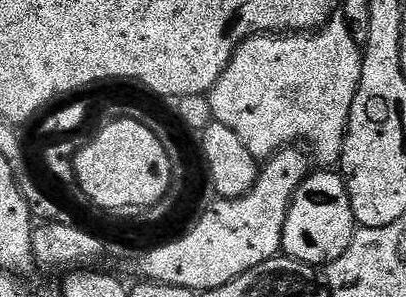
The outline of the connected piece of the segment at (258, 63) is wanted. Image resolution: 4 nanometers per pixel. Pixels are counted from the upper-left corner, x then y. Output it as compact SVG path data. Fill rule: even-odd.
M332 18L322 28L310 34L256 34L239 45L239 49L233 54L233 58L229 62L229 66L221 74L221 78L214 88L211 89L209 93L211 115L214 123L229 126L229 130L233 130L233 134L237 134L237 138L241 138L241 142L245 142L245 150L249 150L249 154L253 154L256 161L266 161L275 153L282 151L283 148L295 146L302 142L304 145L311 144L310 151L313 156L313 151L315 151L316 158L323 163L320 165L335 166L343 158L343 143L347 137L347 123L353 106L353 98L357 98L357 86L361 82L362 65L363 50L361 44L355 40L352 27L343 18Z

